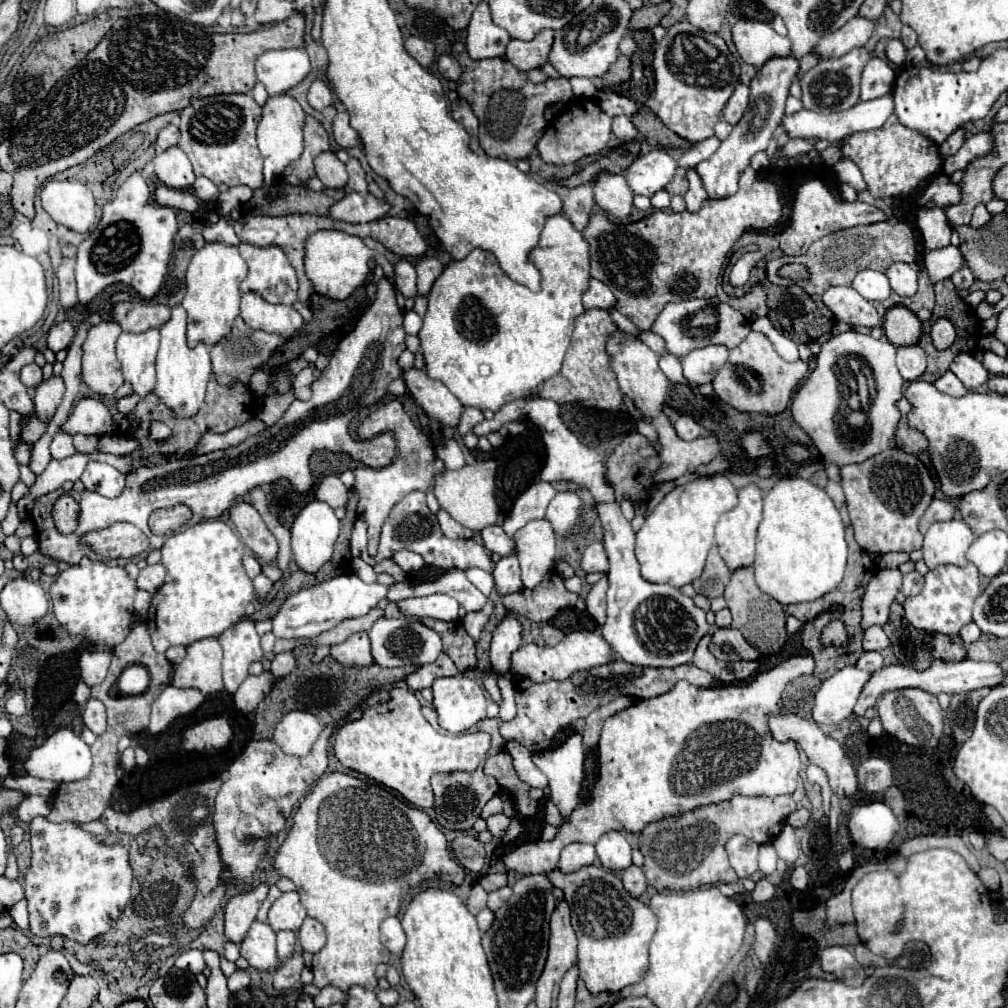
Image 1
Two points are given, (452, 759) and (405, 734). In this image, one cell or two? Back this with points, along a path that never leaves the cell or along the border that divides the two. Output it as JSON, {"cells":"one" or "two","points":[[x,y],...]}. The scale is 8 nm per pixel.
{"cells":"one","points":[[452,757],[435,755],[414,748]]}

